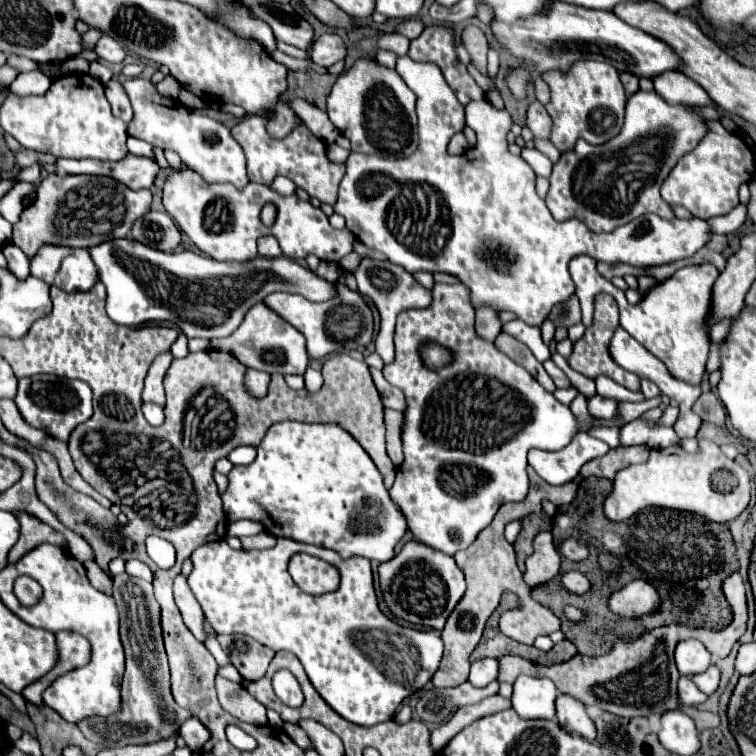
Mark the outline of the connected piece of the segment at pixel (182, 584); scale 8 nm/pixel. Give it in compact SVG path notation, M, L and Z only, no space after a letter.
M179 575L175 579L175 603L183 615L183 621L185 625L195 631L195 635L199 635L199 627L203 627L203 611L201 611L201 605L197 603L197 599L193 597L189 585L187 585L187 579L183 575Z

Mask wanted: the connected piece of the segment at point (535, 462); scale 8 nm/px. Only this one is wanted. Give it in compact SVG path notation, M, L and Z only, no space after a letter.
M579 433L567 447L559 451L529 451L529 465L551 485L563 485L573 481L579 475L579 469L609 451L609 445L587 435Z

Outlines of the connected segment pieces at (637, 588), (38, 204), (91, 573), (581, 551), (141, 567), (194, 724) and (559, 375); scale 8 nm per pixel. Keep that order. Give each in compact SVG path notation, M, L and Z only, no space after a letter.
M643 579L631 581L621 591L615 591L609 599L611 611L623 617L641 617L645 613L653 613L659 603L659 593L651 583Z
M49 173L37 187L35 203L27 205L21 221L13 225L13 243L33 257L43 243L93 247L103 241L127 237L135 219L151 207L151 191L133 191L127 185L99 175L57 175Z
M91 559L91 561L85 561L83 565L85 565L85 569L87 569L89 581L91 581L99 591L107 593L107 595L112 595L113 589L111 579L99 569L99 565L97 565L93 559Z
M567 539L561 545L561 555L571 559L571 561L583 561L589 555L589 551L587 551L587 547L583 543L579 543L575 539Z
M129 559L129 561L125 563L125 571L127 571L129 575L133 575L133 577L141 577L141 579L147 579L147 581L151 581L151 577L153 577L151 569L149 569L145 563L137 561L137 559Z
M191 717L187 719L187 723L183 723L179 727L179 737L185 739L185 745L191 749L191 751L201 751L201 747L207 743L209 739L209 731L205 731L205 727L201 725L199 719Z
M551 359L545 361L543 366L549 376L553 379L557 388L565 389L571 386L568 377Z

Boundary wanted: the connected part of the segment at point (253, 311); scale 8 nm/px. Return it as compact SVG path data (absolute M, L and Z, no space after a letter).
M257 303L251 307L237 331L233 331L225 339L213 339L213 349L227 351L233 357L237 357L243 365L253 367L257 371L267 373L281 373L281 375L303 375L309 367L309 357L305 351L305 337L291 327L287 321L283 321L277 313L273 313L263 303Z

